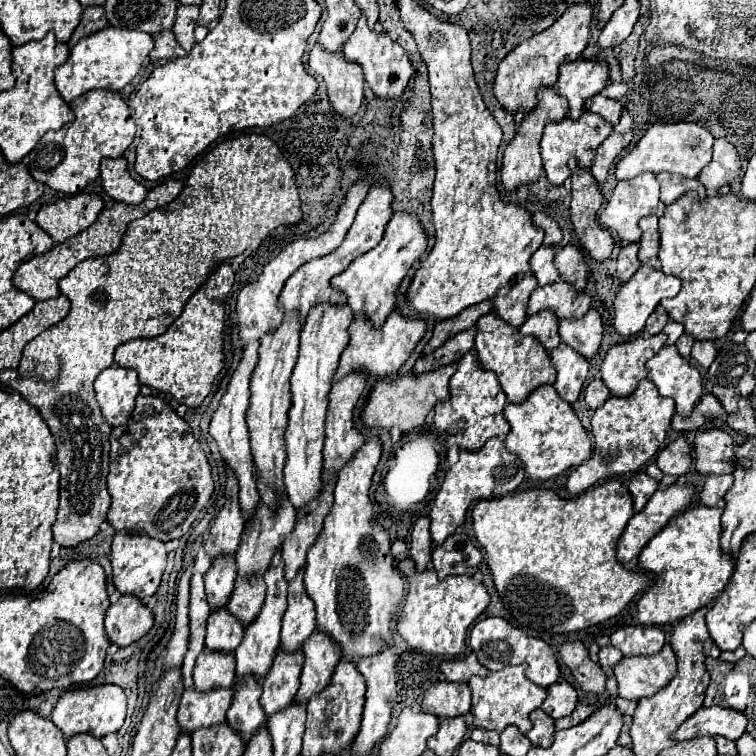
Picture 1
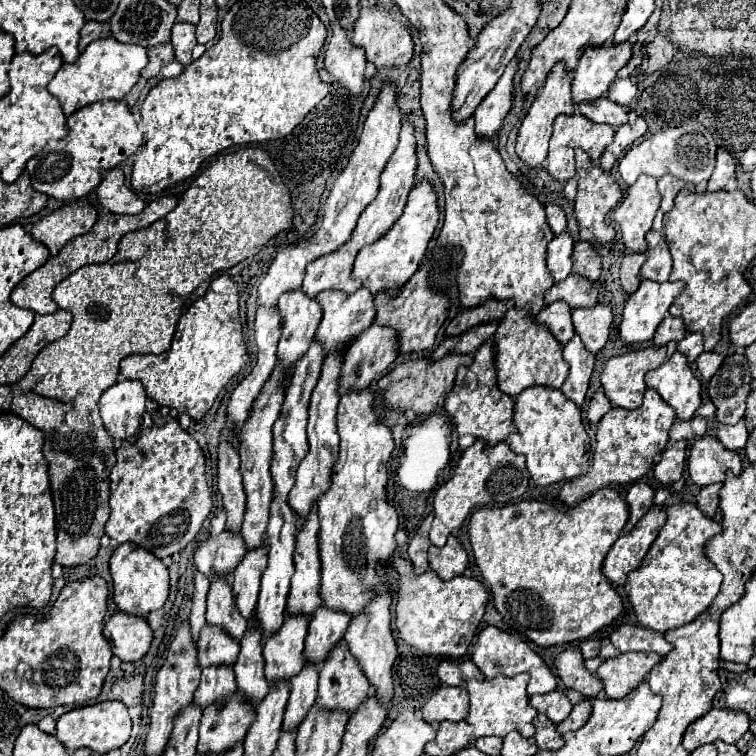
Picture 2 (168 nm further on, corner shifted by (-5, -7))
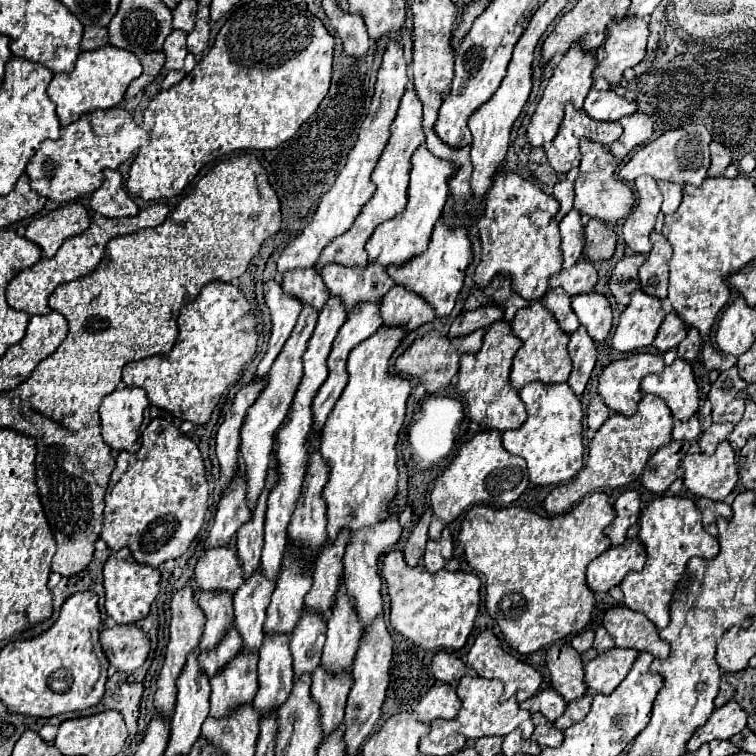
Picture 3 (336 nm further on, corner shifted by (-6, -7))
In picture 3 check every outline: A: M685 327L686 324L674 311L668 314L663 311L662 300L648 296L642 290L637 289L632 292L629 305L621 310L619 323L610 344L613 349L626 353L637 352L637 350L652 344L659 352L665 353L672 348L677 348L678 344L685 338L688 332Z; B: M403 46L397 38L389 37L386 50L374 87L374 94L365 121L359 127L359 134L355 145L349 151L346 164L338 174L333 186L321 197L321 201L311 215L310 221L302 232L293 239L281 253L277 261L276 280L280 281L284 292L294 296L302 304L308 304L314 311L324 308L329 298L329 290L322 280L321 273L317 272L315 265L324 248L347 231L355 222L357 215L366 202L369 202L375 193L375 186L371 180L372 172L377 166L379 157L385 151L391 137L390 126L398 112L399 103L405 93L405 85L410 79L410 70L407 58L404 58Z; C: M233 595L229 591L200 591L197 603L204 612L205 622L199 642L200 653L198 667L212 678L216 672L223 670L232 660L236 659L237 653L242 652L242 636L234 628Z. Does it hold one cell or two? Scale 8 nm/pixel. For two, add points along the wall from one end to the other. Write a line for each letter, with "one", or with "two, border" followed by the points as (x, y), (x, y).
A: two, border (665, 313), (652, 339), (652, 343)
B: two, border (314, 267), (287, 270), (280, 280)
C: two, border (232, 626), (214, 646), (200, 651)

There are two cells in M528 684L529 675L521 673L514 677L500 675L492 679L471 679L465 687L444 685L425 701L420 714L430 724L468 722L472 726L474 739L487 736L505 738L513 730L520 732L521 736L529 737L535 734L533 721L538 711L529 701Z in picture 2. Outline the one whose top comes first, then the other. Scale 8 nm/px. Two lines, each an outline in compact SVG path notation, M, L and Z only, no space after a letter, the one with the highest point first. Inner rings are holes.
M527 673L514 677L500 675L492 679L471 679L466 682L465 688L469 694L470 710L465 722L471 724L474 739L487 736L505 738L513 730L520 732L524 737L535 734L533 721L538 711L531 706L529 701L528 684Z
M444 685L425 701L420 714L425 722L439 724L444 721L465 721L470 710L469 694L465 687Z

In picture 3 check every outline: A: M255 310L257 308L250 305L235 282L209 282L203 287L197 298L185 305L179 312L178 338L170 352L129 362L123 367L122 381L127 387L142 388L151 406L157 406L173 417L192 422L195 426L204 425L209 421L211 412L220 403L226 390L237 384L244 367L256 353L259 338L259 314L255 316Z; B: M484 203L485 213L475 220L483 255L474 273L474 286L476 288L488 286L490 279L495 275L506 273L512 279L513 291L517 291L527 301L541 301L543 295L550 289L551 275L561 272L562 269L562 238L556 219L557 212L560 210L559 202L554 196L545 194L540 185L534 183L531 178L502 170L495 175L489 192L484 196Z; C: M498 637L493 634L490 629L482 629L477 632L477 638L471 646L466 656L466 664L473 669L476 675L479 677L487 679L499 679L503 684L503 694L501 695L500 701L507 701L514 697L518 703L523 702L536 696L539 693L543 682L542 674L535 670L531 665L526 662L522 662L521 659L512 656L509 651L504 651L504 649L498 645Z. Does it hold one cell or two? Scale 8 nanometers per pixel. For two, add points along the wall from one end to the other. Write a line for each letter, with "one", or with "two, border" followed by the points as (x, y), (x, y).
A: one
B: one
C: one

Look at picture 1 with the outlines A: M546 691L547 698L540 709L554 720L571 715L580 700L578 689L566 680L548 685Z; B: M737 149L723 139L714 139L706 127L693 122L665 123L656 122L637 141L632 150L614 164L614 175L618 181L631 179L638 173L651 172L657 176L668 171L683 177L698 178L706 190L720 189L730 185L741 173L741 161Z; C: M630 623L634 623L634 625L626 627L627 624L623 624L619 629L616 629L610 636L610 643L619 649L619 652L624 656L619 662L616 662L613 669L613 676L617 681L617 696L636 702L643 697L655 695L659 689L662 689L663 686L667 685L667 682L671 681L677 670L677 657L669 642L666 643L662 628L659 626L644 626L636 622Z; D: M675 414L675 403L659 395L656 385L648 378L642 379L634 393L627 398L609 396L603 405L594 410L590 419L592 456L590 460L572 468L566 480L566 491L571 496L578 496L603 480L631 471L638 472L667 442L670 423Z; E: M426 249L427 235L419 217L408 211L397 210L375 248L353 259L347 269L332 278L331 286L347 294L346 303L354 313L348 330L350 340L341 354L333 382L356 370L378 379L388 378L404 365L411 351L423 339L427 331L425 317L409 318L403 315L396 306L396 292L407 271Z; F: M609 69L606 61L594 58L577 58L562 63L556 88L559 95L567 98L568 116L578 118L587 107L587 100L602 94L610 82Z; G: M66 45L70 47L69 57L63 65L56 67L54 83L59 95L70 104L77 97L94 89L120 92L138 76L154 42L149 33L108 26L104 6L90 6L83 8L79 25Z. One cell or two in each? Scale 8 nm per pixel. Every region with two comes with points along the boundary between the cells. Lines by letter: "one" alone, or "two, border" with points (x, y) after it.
A: one
B: two, border (716, 140), (712, 145), (711, 157), (698, 172), (698, 177)
C: two, border (666, 643), (654, 654), (624, 656)
D: one
E: two, border (396, 306), (378, 326), (375, 326), (362, 312), (354, 314)
F: one
G: two, border (107, 26), (83, 36), (70, 48)

